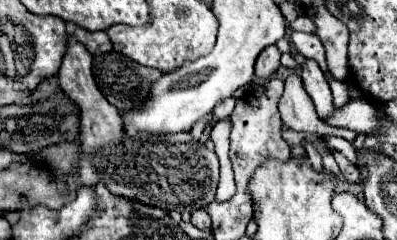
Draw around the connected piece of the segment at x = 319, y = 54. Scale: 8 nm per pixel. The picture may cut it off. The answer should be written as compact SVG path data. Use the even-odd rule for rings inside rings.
M291 32L291 44L293 44L293 48L295 48L299 54L303 54L305 58L315 60L323 70L327 70L325 50L323 50L323 44L321 44L319 36L315 36L315 34L305 34L305 32Z

